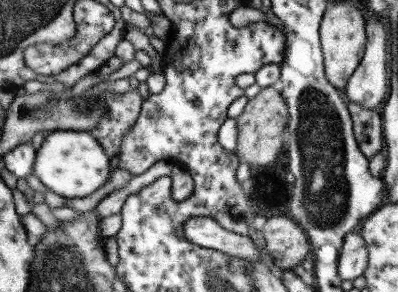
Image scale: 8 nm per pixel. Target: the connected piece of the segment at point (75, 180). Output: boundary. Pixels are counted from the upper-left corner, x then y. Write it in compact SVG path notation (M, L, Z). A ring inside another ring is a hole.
M52 131L44 134L41 147L35 151L32 174L47 189L60 197L88 197L111 177L110 159L89 131Z

